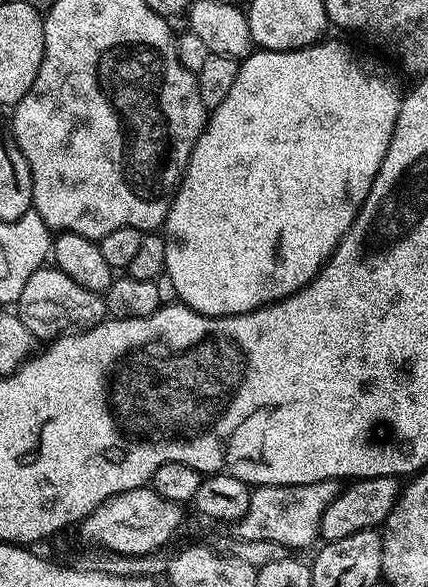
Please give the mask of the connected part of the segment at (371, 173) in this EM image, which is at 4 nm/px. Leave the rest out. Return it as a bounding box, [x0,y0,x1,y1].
[163,39,403,317]

